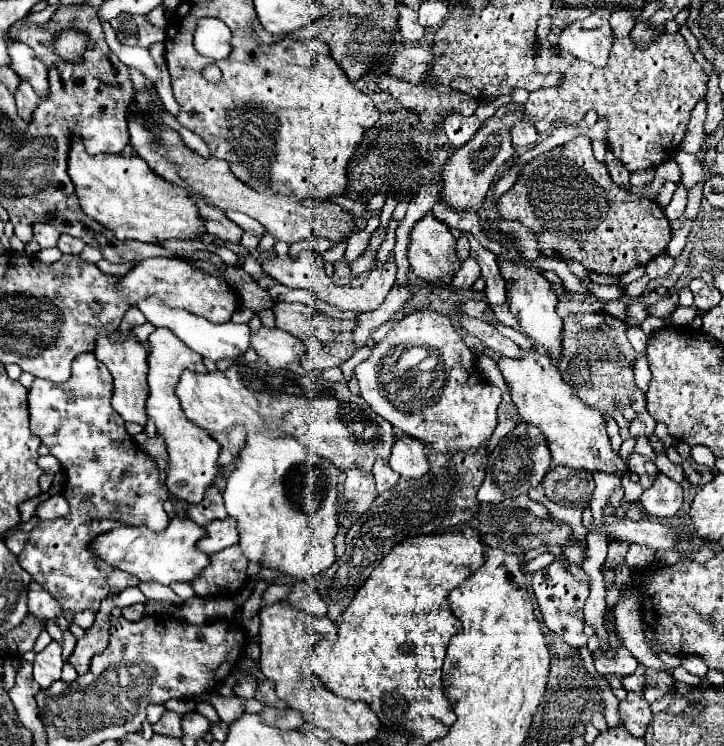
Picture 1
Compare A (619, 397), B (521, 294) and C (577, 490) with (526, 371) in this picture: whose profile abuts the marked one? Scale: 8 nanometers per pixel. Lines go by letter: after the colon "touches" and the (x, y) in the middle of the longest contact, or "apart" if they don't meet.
A: touches (575, 392)
B: touches (545, 351)
C: touches (575, 467)

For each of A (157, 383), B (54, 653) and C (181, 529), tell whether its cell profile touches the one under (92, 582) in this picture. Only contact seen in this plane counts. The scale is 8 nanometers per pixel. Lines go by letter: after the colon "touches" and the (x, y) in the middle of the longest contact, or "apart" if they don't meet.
A: touches (165, 487)
B: apart
C: touches (118, 527)

